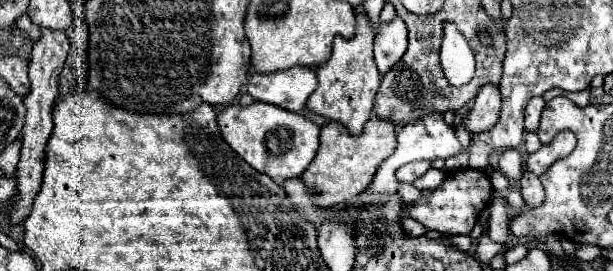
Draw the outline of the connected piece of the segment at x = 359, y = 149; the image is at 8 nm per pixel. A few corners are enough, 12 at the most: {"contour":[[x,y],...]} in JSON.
{"contour":[[377,116],[359,136],[339,122],[301,178],[319,206],[353,202],[395,152],[397,126]]}

